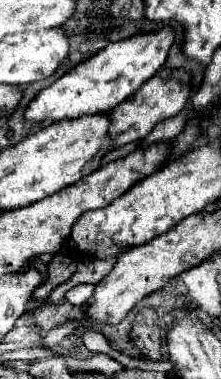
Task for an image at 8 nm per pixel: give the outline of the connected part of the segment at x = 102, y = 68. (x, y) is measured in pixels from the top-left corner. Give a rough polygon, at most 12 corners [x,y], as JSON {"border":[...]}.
{"border":[[163,27],[101,49],[45,87],[27,121],[109,113],[165,63]]}

